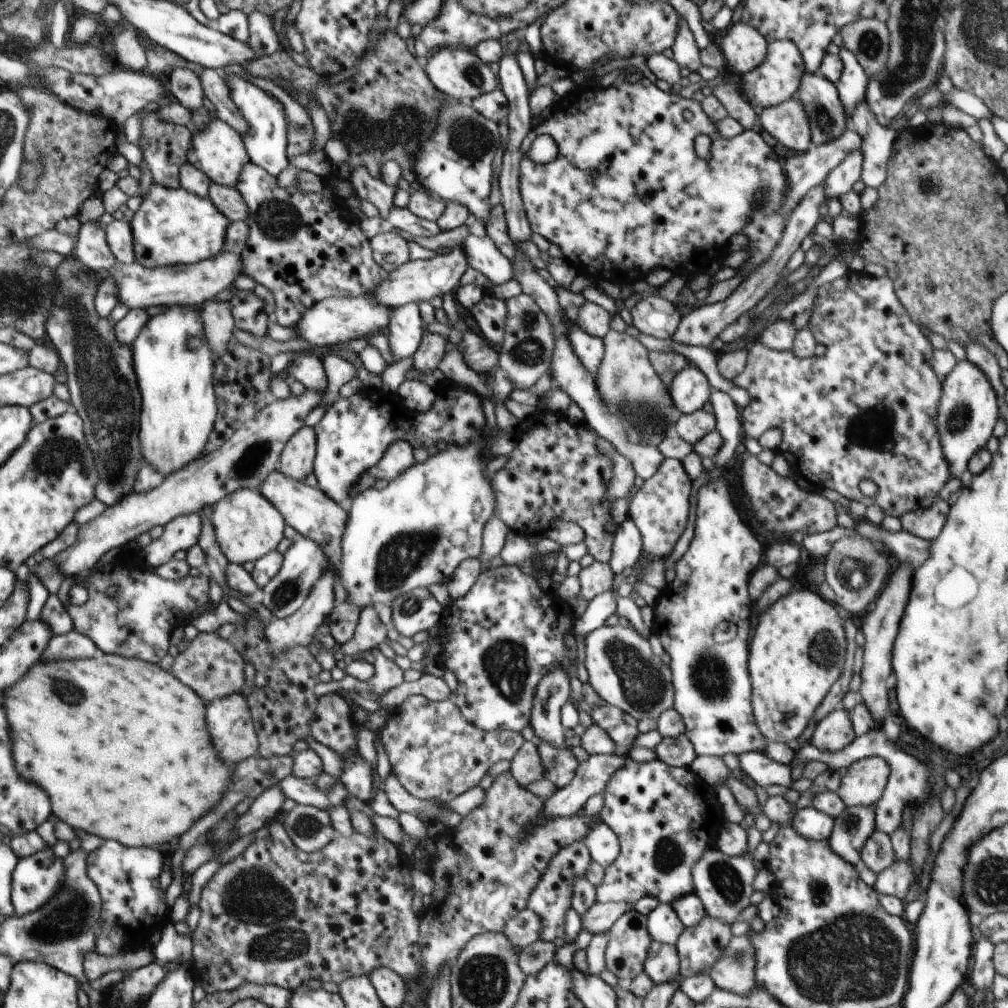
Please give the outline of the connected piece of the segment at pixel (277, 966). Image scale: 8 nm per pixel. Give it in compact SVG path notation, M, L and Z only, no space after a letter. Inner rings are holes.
M273 820L259 828L254 834L255 840L244 852L228 863L220 866L217 872L205 884L202 889L199 908L200 919L196 930L192 932L192 967L194 977L206 993L234 991L235 988L250 984L260 986L279 986L286 990L293 991L297 986L302 986L303 982L318 979L321 982L334 982L340 986L346 978L370 976L372 970L376 968L389 968L401 976L405 982L416 978L422 968L422 956L420 956L420 917L416 916L412 910L412 900L414 888L410 876L412 866L400 858L400 850L382 835L364 836L354 831L348 838L338 834L334 840L324 846L322 850L307 853L300 850L290 840L283 824Z

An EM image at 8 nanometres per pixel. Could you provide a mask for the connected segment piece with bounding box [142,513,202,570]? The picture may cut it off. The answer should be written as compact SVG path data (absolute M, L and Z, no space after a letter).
M200 514L178 516L166 524L162 536L143 548L145 564L155 570L161 564L173 559L176 552L194 547L202 534L202 517Z

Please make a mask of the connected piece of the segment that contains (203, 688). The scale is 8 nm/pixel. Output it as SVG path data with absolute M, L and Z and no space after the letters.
M198 632L186 650L179 652L171 672L185 685L188 685L188 688L199 693L206 703L212 703L228 694L240 692L240 688L244 686L242 656L238 649L228 642L228 639L220 638L217 633Z

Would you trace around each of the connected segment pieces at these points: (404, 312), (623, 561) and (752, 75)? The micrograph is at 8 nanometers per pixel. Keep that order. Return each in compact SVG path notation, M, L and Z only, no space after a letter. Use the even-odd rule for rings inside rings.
M410 302L392 309L388 340L393 362L414 356L420 340L422 340L422 318L418 310L418 302Z
M628 516L617 525L614 535L612 556L609 560L614 575L620 574L625 568L632 568L642 555L642 535L634 521Z
M775 40L768 43L766 60L752 72L742 75L738 90L744 94L752 106L768 108L795 98L804 73L804 61L798 46L792 40Z

